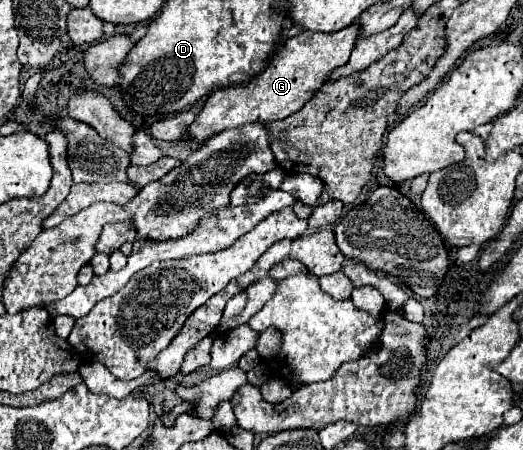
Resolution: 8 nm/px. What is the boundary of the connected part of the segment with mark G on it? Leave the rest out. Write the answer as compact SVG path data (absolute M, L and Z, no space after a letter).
M350 24L338 32L312 32L312 30L304 30L302 34L298 36L292 36L288 38L282 48L272 56L272 60L268 62L266 70L260 72L258 76L254 76L248 84L238 84L238 86L230 86L230 88L224 88L224 90L216 90L208 96L208 100L204 102L202 110L198 112L196 120L188 126L188 142L204 142L208 140L212 134L218 134L222 130L228 130L228 128L242 128L246 124L252 124L252 122L274 122L274 120L284 120L286 116L298 112L316 92L318 88L326 82L326 76L338 68L338 66L344 66L350 58L350 52L356 44L356 38L358 38L358 24Z

